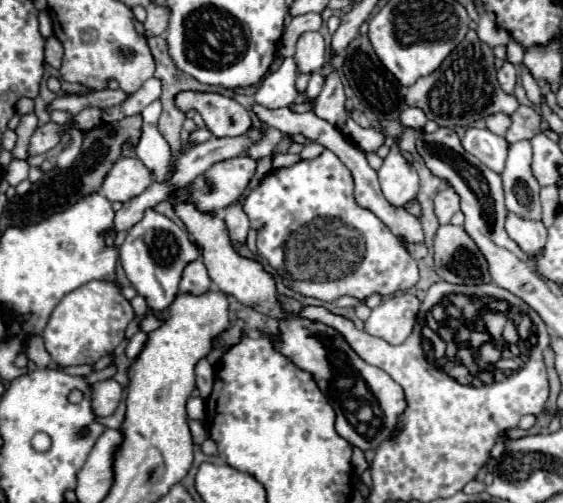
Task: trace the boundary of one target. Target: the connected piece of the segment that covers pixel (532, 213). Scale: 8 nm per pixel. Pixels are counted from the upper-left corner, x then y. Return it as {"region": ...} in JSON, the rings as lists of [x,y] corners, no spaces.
{"region":[[[519,140],[509,144],[505,170],[501,172],[503,190],[505,190],[505,206],[507,210],[539,220],[541,204],[539,204],[539,182],[531,172],[531,142]]]}

